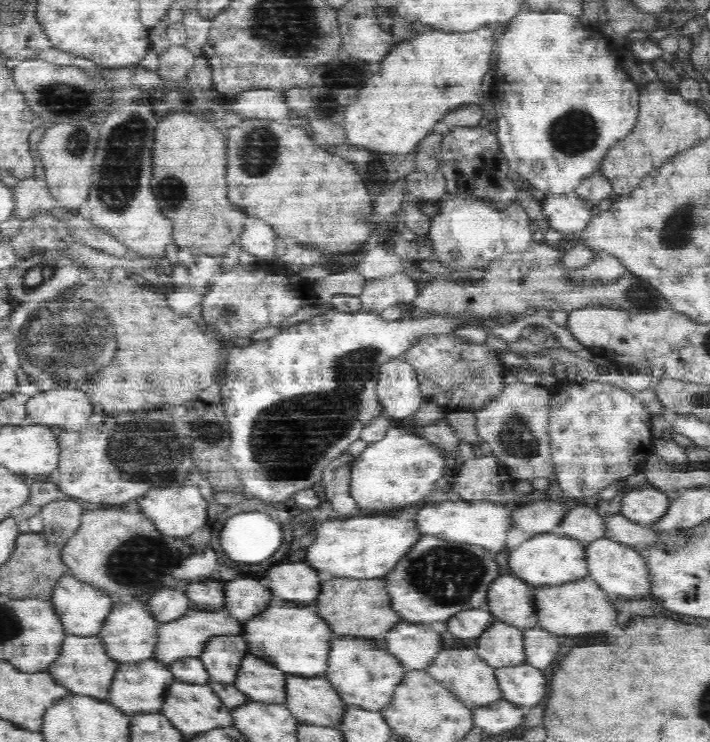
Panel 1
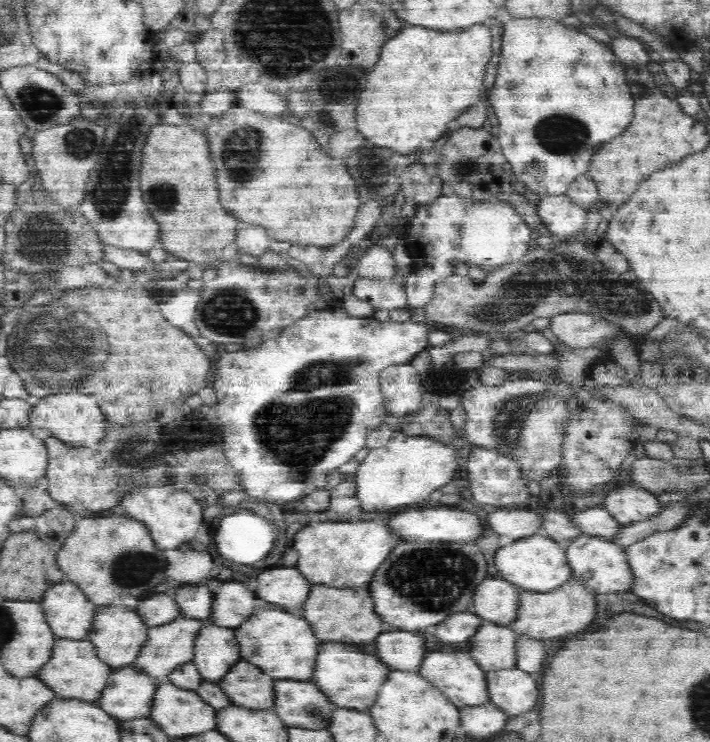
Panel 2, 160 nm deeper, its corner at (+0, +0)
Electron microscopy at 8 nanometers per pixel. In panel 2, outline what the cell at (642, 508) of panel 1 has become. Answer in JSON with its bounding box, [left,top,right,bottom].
[604,483,663,524]

